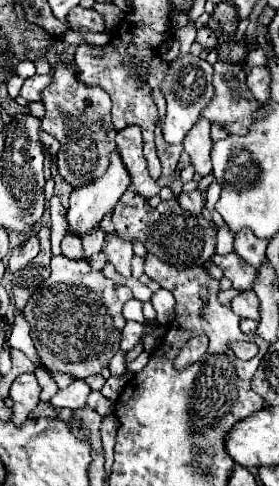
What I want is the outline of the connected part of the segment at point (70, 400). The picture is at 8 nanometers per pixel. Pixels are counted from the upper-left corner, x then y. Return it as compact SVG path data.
M74 380L68 388L58 390L52 396L50 404L56 406L56 408L72 408L72 410L76 410L76 408L86 404L88 394L90 394L90 386L84 380Z

